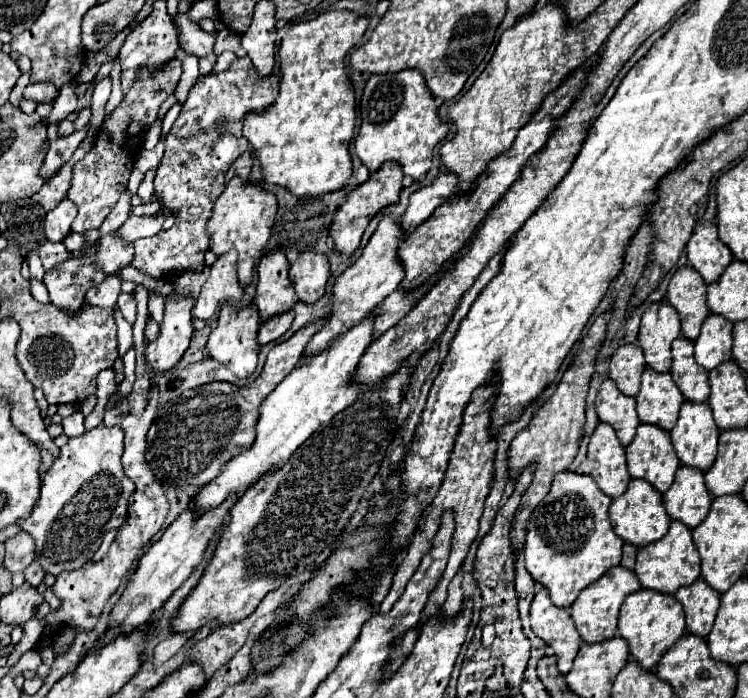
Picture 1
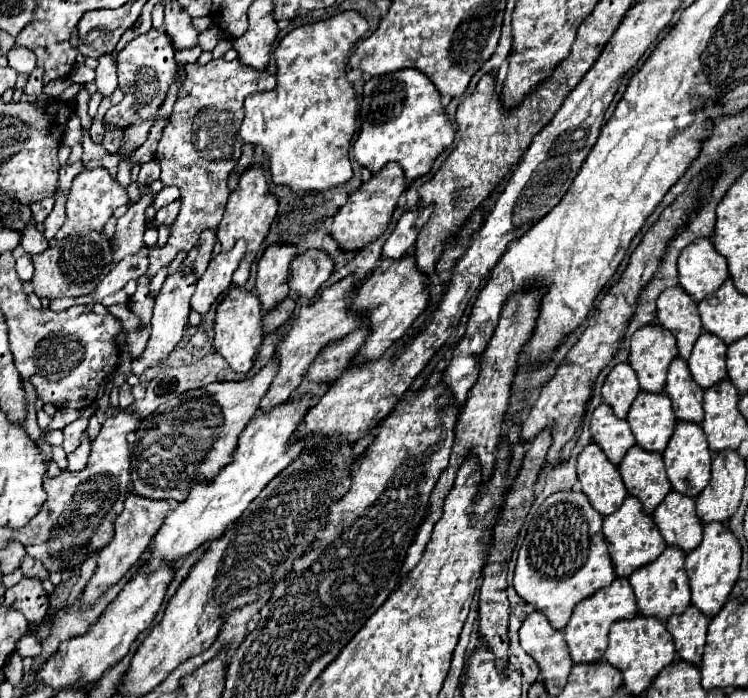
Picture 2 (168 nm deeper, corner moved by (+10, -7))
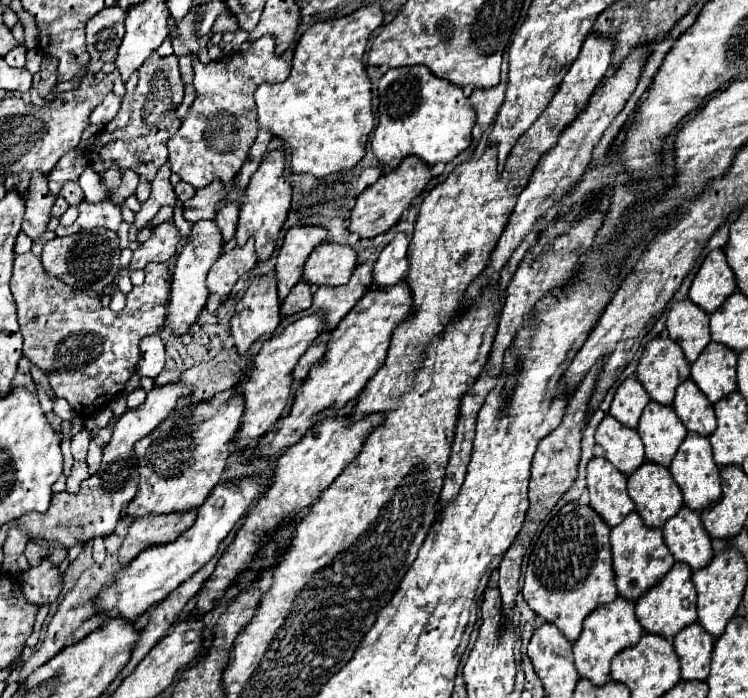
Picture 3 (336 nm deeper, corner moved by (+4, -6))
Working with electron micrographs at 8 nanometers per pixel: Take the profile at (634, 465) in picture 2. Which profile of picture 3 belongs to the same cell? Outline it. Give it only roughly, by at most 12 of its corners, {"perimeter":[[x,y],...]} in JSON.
{"perimeter":[[644,462],[628,494],[648,528],[684,506],[670,470]]}

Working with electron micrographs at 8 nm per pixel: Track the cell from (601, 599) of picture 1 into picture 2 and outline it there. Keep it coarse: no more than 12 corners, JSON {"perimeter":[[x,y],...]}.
{"perimeter":[[628,579],[582,599],[564,627],[574,663],[604,657],[610,625],[636,615]]}

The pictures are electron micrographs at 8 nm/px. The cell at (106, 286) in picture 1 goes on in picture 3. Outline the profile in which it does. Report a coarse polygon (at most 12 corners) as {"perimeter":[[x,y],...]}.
{"perimeter":[[164,222],[134,250],[130,270],[178,254],[180,232]]}

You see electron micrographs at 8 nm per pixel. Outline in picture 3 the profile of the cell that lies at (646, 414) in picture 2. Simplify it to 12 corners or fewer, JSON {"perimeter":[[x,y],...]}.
{"perimeter":[[650,402],[636,430],[646,460],[670,466],[688,434],[674,408]]}

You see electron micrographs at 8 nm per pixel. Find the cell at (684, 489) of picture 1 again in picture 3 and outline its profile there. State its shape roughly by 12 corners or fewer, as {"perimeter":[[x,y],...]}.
{"perimeter":[[686,506],[662,534],[674,560],[702,570],[714,558],[700,514]]}

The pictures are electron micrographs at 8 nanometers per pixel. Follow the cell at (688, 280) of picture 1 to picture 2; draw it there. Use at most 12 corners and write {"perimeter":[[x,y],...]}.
{"perimeter":[[682,287],[658,297],[658,323],[672,331],[682,359],[702,333],[694,299]]}

